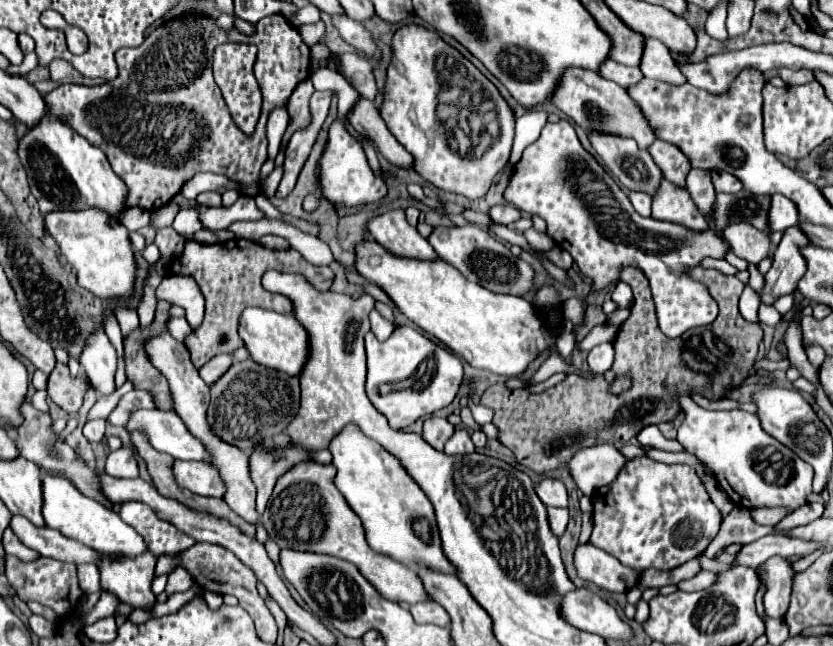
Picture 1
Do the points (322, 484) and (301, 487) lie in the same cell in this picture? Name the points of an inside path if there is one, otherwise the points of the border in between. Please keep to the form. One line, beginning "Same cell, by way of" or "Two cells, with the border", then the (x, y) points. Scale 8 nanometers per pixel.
Same cell, by way of (323, 488)

